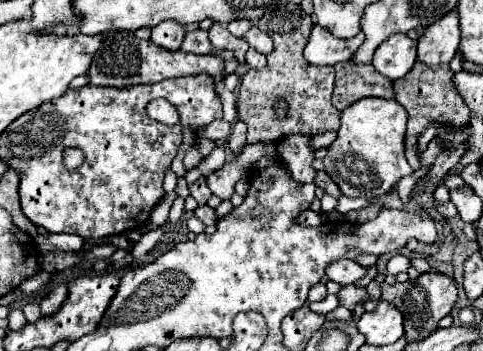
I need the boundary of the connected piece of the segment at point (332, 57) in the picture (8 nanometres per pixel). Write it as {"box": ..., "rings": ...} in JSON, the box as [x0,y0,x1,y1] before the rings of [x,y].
{"box":[305,26,363,66],"rings":[[[315,26],[309,44],[305,46],[305,60],[309,60],[315,66],[335,66],[337,62],[347,62],[363,44],[363,40],[363,32],[359,32],[355,38],[341,40],[335,38],[331,32],[325,32],[325,28]]]}

